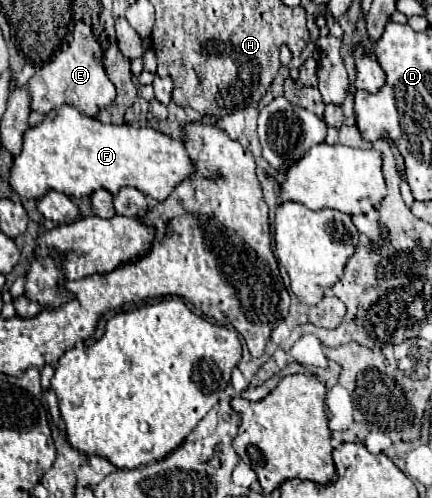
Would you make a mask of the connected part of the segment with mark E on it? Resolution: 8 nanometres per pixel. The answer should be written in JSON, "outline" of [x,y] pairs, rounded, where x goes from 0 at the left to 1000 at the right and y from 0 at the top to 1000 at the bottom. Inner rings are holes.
{"outline":[[[192,40],[174,44],[157,96],[125,108],[120,120],[106,124],[93,137],[93,145],[83,145],[65,161],[65,189],[69,189],[69,217],[97,233],[106,233],[116,221],[148,213],[148,209],[176,213],[199,233],[222,233],[231,217],[245,217],[264,205],[269,181],[241,145],[238,100],[204,46]],[[218,88],[222,88],[222,96],[218,96]]]}

